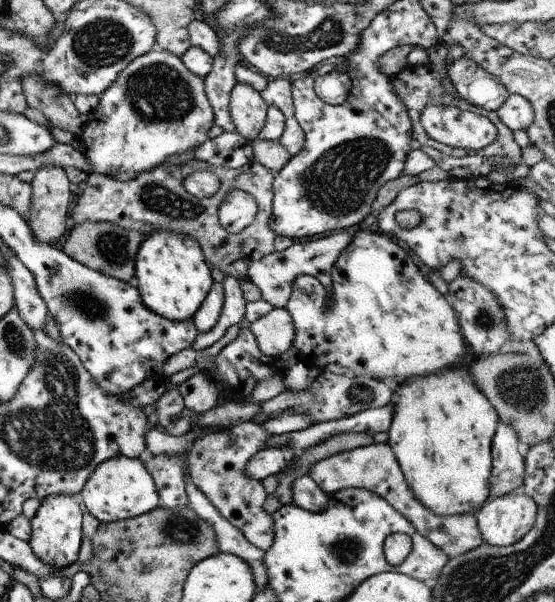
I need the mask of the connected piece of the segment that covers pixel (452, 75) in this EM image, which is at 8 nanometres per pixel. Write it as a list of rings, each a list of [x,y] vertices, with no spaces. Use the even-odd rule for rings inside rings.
[[[462,55],[446,67],[450,81],[468,103],[496,112],[508,99],[508,90],[500,79],[482,69],[471,57]]]

